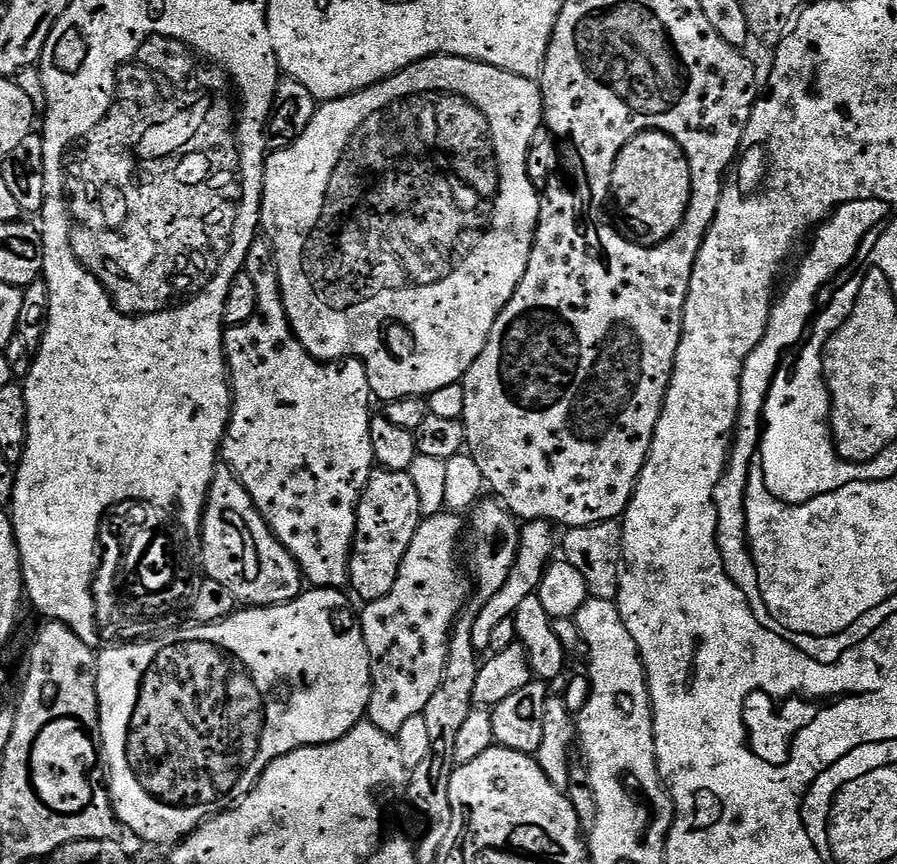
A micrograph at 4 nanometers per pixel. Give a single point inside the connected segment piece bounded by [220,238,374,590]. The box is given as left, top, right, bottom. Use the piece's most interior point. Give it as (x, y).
(298, 439)

